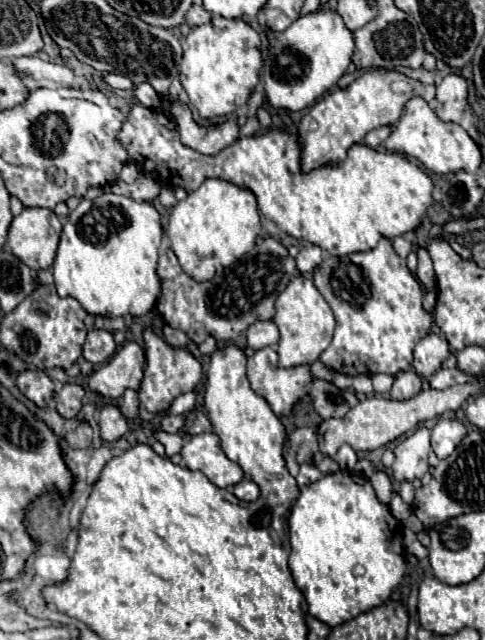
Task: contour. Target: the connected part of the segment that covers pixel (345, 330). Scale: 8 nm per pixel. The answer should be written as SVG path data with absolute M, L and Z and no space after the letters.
M381 239L375 249L365 253L351 253L345 257L327 257L313 271L313 281L319 293L325 297L325 301L331 305L337 319L333 341L319 357L325 365L345 375L359 375L359 373L397 375L399 371L409 371L413 367L413 349L417 347L417 341L421 341L421 337L429 333L433 317L431 313L423 311L421 285L417 283L413 273L407 269L405 261L393 251L389 239Z

